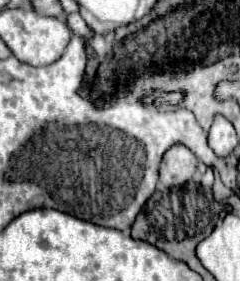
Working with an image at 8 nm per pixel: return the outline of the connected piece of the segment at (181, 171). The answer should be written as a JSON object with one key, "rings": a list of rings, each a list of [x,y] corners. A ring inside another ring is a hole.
{"rings":[[[173,145],[163,155],[161,169],[159,169],[159,179],[171,189],[181,187],[181,185],[193,181],[195,167],[197,167],[197,157],[187,147]]]}

